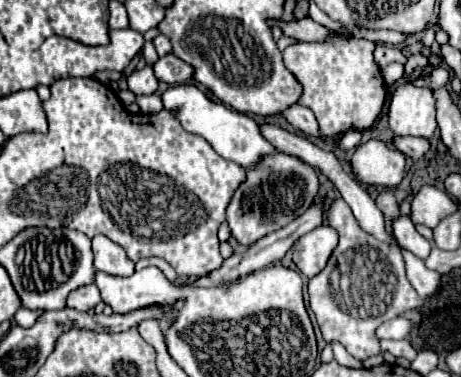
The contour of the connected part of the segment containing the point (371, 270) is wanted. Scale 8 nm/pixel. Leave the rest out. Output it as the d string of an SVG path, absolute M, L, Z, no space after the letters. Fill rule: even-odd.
M341 198L331 202L327 210L327 222L339 232L339 264L327 264L325 270L309 280L309 306L315 312L325 342L337 340L351 356L363 360L381 352L379 340L375 338L375 328L385 320L419 308L423 300L405 278L405 266L399 248L379 242L371 234L363 232L351 208ZM345 252L355 254L343 256Z

